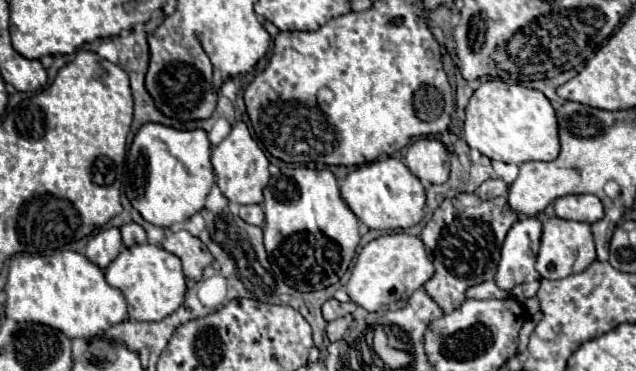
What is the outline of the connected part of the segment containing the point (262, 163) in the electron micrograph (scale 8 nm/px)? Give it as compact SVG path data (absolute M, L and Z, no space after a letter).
M237 121L233 125L233 131L211 151L211 163L217 173L217 187L221 193L239 205L249 203L263 203L263 189L269 183L269 159L265 157L263 149L257 145L257 141L251 137L247 125L243 121Z

